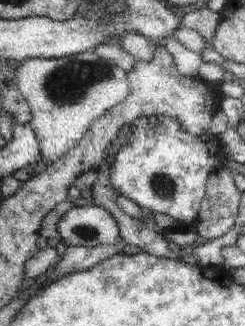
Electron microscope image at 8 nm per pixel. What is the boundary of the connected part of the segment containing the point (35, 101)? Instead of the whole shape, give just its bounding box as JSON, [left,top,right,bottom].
[16,50,129,169]

